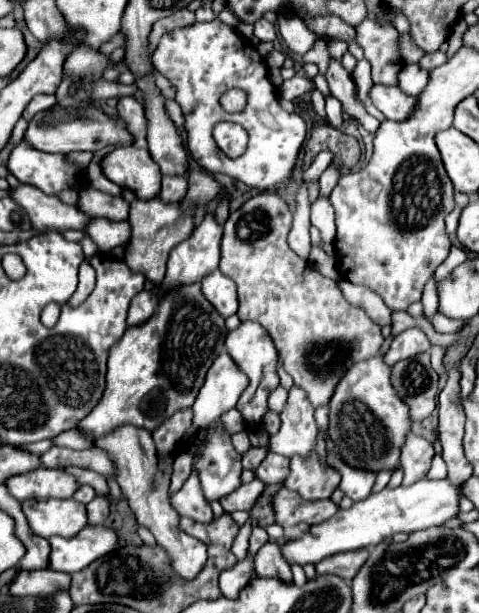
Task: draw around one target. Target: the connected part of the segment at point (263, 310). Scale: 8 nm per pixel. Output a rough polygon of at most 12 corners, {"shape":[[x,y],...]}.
{"shape":[[254,195],[224,225],[240,321],[268,331],[318,407],[380,327],[288,247],[292,211]]}

